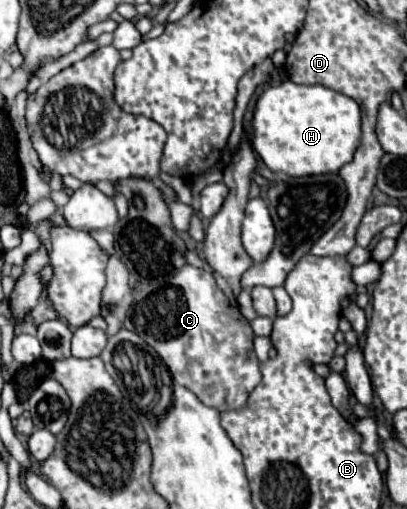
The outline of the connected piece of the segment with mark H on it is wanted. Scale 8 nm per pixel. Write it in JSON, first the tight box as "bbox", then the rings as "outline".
{"bbox":[252,80,360,176],"outline":[[[286,80],[280,86],[266,86],[262,90],[254,108],[252,130],[254,150],[272,172],[284,172],[288,176],[332,174],[338,172],[340,166],[348,164],[360,146],[360,106],[356,100],[326,86],[302,86]]]}

